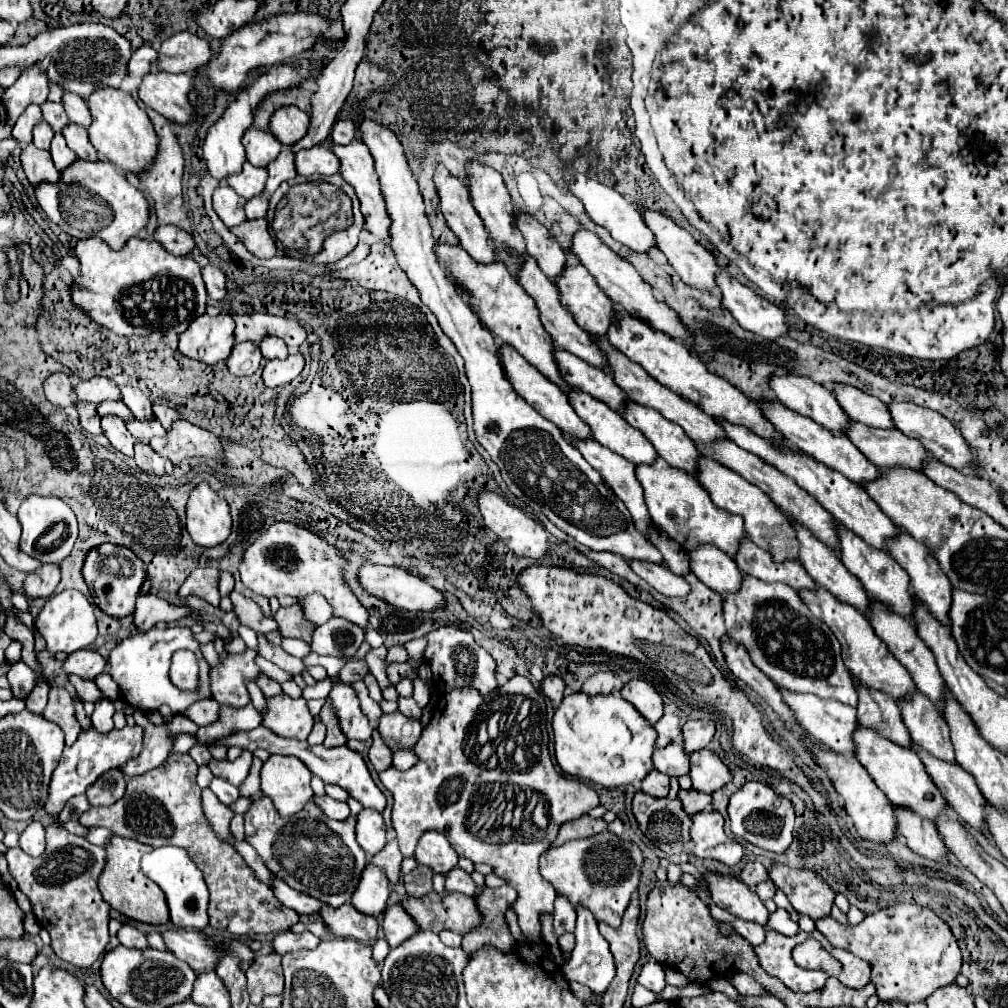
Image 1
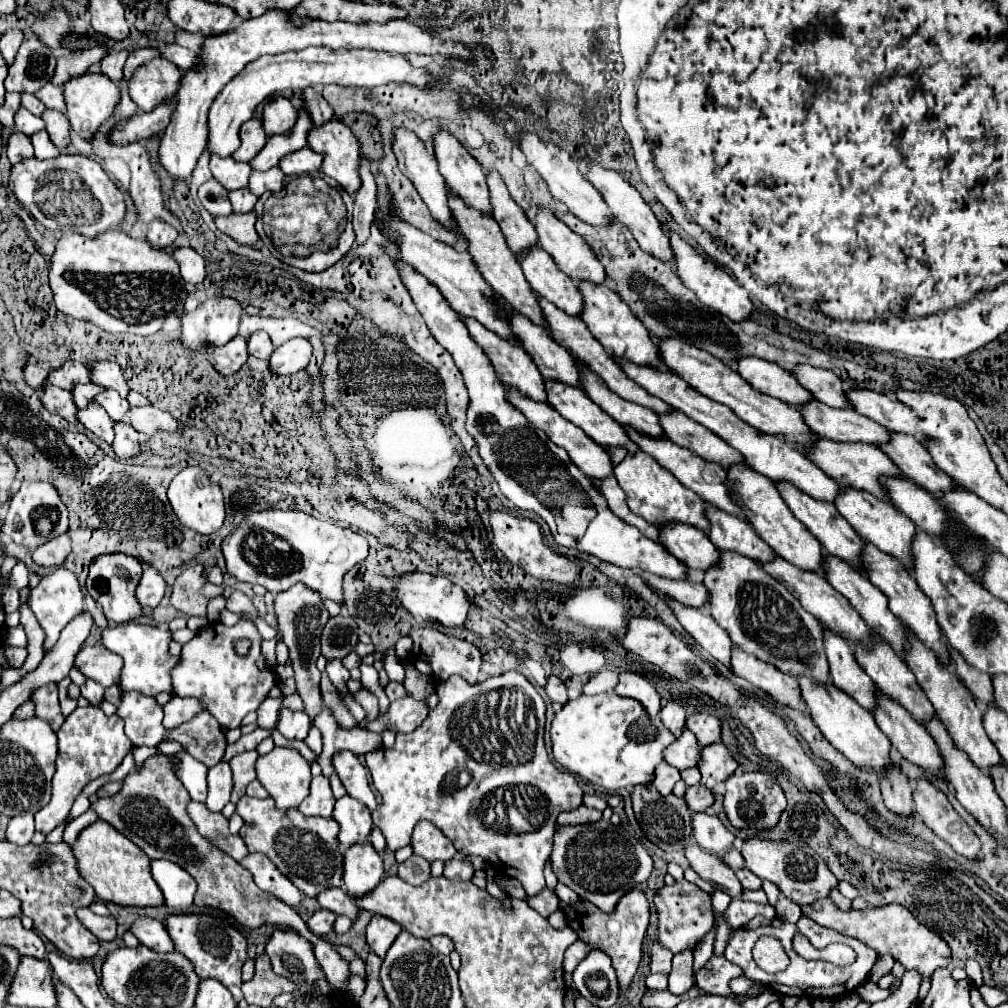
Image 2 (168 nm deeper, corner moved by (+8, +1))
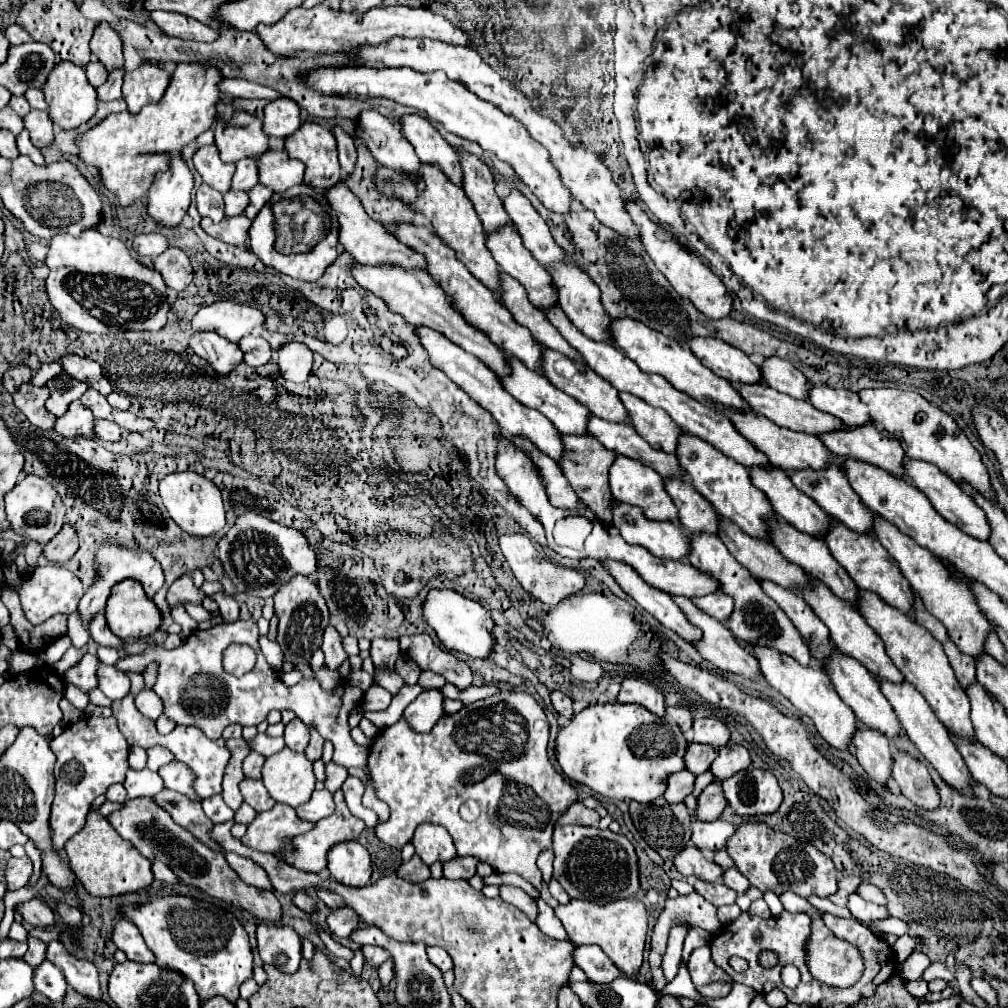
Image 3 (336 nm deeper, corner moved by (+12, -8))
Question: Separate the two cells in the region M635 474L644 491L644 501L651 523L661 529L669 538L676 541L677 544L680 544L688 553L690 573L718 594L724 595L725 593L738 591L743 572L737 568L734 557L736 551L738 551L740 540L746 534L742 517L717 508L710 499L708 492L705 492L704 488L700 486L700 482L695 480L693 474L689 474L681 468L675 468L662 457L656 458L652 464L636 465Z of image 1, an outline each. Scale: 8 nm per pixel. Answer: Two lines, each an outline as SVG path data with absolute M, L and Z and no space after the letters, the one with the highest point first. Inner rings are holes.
M662 457L656 458L652 464L636 465L635 474L644 491L651 523L680 544L685 552L690 553L693 548L710 543L726 552L728 557L736 556L739 542L746 534L742 517L717 508L693 474L675 468Z
M710 543L703 544L693 548L688 556L690 573L712 591L724 595L740 589L743 572L737 568L734 558L728 557L720 548Z

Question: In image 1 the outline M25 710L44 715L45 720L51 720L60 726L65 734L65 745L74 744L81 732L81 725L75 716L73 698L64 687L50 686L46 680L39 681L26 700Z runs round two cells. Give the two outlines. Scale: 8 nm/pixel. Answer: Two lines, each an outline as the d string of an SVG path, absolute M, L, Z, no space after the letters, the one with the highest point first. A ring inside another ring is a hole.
M46 680L39 681L26 700L25 710L33 712L33 714L43 715L44 709L46 709L47 706L47 700L49 699L50 687L51 686L46 682Z
M51 686L43 715L45 720L51 720L63 730L65 745L74 744L81 732L81 725L76 719L73 698L69 690L64 687Z

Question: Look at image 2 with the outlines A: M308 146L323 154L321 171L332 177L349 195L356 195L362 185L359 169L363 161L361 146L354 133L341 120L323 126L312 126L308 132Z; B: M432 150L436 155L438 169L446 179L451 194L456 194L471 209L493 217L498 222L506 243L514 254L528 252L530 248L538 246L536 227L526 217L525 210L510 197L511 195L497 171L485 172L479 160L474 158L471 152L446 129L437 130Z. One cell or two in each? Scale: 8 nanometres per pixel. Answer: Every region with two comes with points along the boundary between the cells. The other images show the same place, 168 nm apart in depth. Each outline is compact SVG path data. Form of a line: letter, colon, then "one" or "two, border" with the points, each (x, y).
A: one
B: two, border (487, 172), (486, 182), (493, 216)

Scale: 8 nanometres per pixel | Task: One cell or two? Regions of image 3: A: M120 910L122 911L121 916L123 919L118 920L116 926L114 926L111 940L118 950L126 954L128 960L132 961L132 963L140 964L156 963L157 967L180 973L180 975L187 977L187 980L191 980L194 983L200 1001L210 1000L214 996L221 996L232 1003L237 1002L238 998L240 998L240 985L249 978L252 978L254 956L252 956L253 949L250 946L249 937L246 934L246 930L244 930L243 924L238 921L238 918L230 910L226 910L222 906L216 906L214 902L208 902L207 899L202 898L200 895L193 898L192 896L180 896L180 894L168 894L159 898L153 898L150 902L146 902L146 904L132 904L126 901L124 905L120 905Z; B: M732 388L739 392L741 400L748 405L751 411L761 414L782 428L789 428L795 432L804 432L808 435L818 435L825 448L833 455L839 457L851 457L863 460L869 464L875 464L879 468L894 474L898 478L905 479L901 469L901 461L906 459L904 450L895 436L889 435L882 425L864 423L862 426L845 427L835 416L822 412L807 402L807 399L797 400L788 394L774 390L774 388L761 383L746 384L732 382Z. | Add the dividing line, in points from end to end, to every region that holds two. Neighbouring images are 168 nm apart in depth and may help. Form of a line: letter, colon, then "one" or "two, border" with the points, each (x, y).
A: two, border (123, 919), (129, 919), (135, 925), (146, 946), (154, 956), (155, 962)
B: two, border (845, 427), (832, 431), (823, 431), (818, 435)

